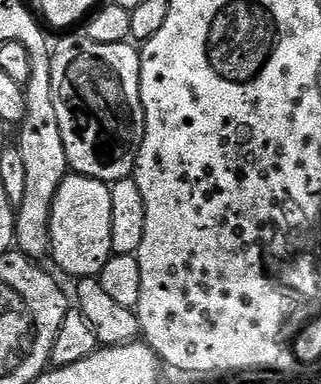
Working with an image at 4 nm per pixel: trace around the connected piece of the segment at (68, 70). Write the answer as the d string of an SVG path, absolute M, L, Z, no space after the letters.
M66 34L59 44L55 43L52 48L52 55L50 61L52 62L52 102L56 105L56 119L60 121L60 138L64 138L64 150L68 154L68 162L70 168L73 169L77 175L87 176L93 180L102 180L105 184L115 184L117 180L125 180L133 177L134 167L136 166L136 158L140 154L140 146L144 142L144 130L146 129L146 115L144 114L144 106L142 105L142 99L140 98L140 62L142 61L142 53L133 43L123 42L121 44L109 44L108 42L92 42L92 38L88 38L84 34L78 34L78 36L70 36L74 34Z

